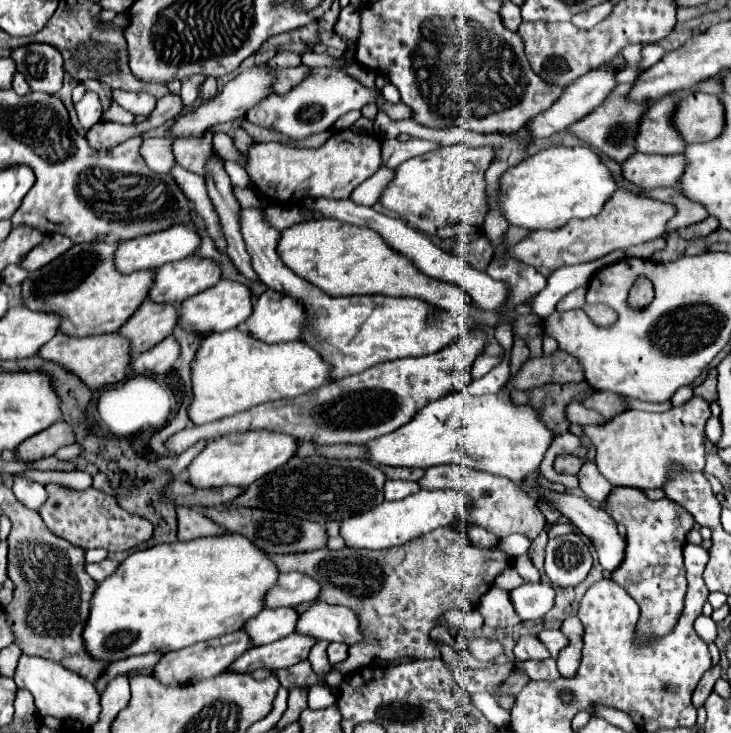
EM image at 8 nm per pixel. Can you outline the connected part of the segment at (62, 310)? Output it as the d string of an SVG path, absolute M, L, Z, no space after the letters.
M104 240L72 246L50 264L32 272L20 284L22 306L28 310L58 314L58 332L74 338L116 332L144 302L152 284L152 272L142 270L134 274L118 274L112 264L114 250L116 244Z

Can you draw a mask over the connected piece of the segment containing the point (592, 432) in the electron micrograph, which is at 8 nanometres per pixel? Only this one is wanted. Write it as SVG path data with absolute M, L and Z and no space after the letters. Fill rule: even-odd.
M692 396L686 404L674 406L666 412L626 410L606 424L582 426L582 432L596 448L596 466L612 486L634 486L640 490L662 488L666 468L682 464L690 472L704 470L704 424L710 418L708 402ZM628 420L636 420L636 428Z

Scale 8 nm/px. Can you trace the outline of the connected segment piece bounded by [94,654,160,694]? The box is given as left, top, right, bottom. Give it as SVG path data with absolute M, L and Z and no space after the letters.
M142 654L142 656L130 656L126 660L118 660L106 666L106 670L102 672L100 680L94 682L94 688L98 694L104 692L104 688L108 686L110 680L114 680L116 676L132 676L136 672L144 672L144 670L152 670L154 664L160 660L160 654Z

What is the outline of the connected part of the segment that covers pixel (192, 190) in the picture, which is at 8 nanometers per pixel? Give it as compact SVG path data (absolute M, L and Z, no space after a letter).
M174 166L172 176L178 182L178 186L182 188L182 192L188 196L188 200L194 204L194 210L204 218L206 232L214 240L216 248L222 254L226 254L226 238L222 236L222 226L218 224L218 214L214 212L214 206L210 204L204 178L194 174L194 172L190 172L190 170L184 170L182 166Z

